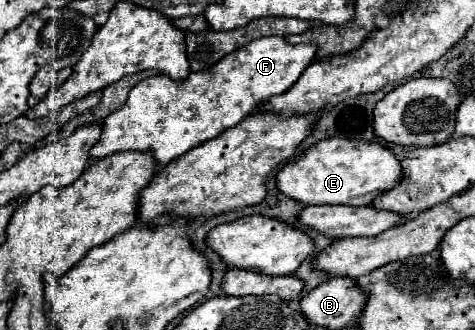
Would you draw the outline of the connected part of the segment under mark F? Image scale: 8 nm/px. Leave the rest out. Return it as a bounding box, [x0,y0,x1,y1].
[91,36,317,170]

